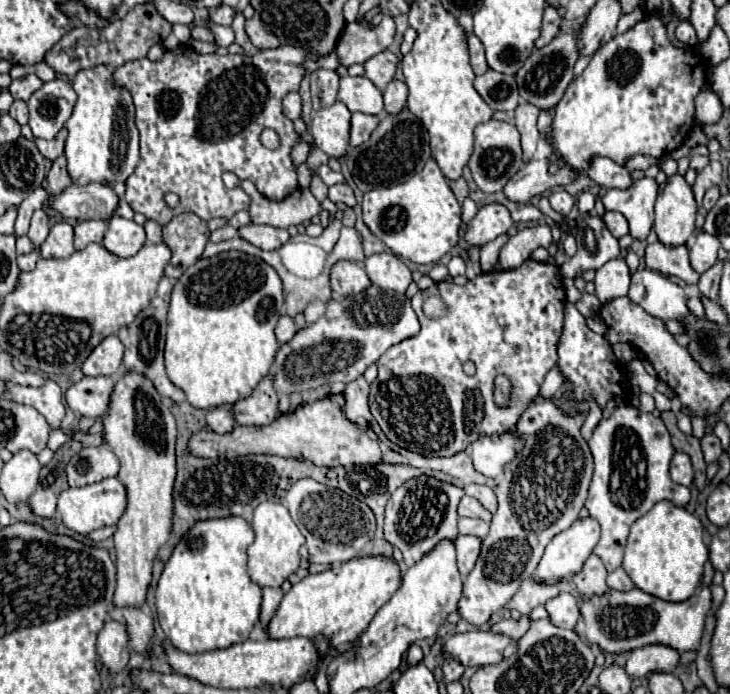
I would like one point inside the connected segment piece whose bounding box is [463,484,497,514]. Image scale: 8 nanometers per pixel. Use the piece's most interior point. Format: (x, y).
(484, 494)

